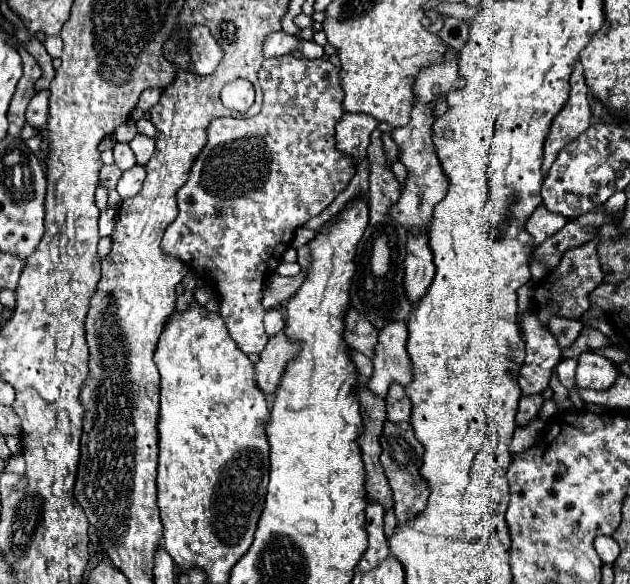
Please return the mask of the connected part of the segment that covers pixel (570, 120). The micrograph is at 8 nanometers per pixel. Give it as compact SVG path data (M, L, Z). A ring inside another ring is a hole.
M575 64L569 84L571 84L569 100L563 106L563 110L555 116L549 136L545 140L545 160L541 168L543 176L547 176L559 150L563 150L567 142L573 142L591 126L591 108L589 108L589 96L587 96L589 88L585 84L581 64Z

